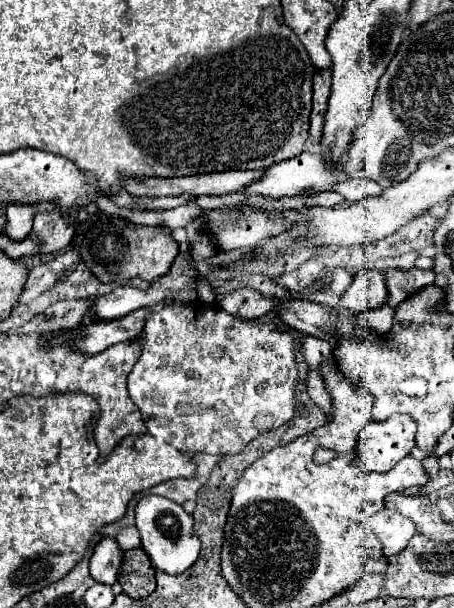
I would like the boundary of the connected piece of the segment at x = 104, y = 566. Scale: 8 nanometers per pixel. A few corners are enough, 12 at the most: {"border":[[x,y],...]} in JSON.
{"border":[[102,538],[90,558],[96,582],[118,580],[122,552],[112,538]]}

